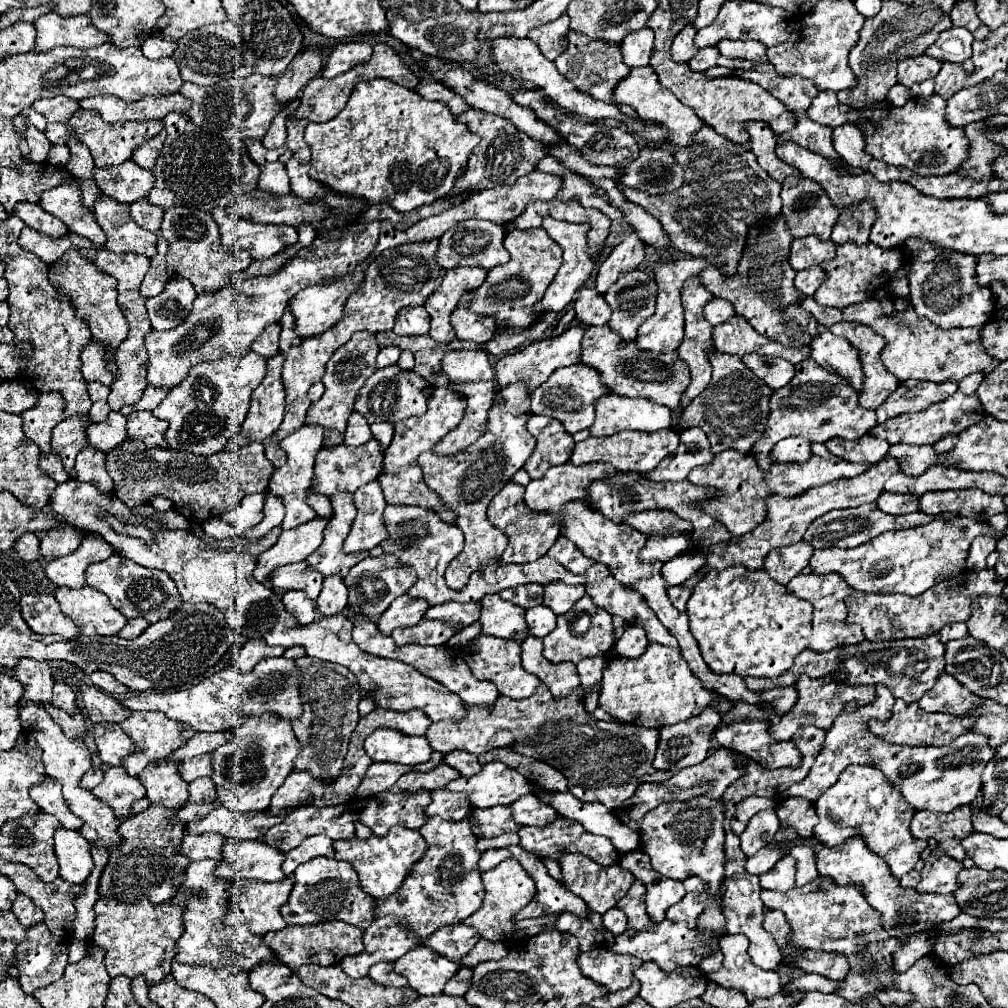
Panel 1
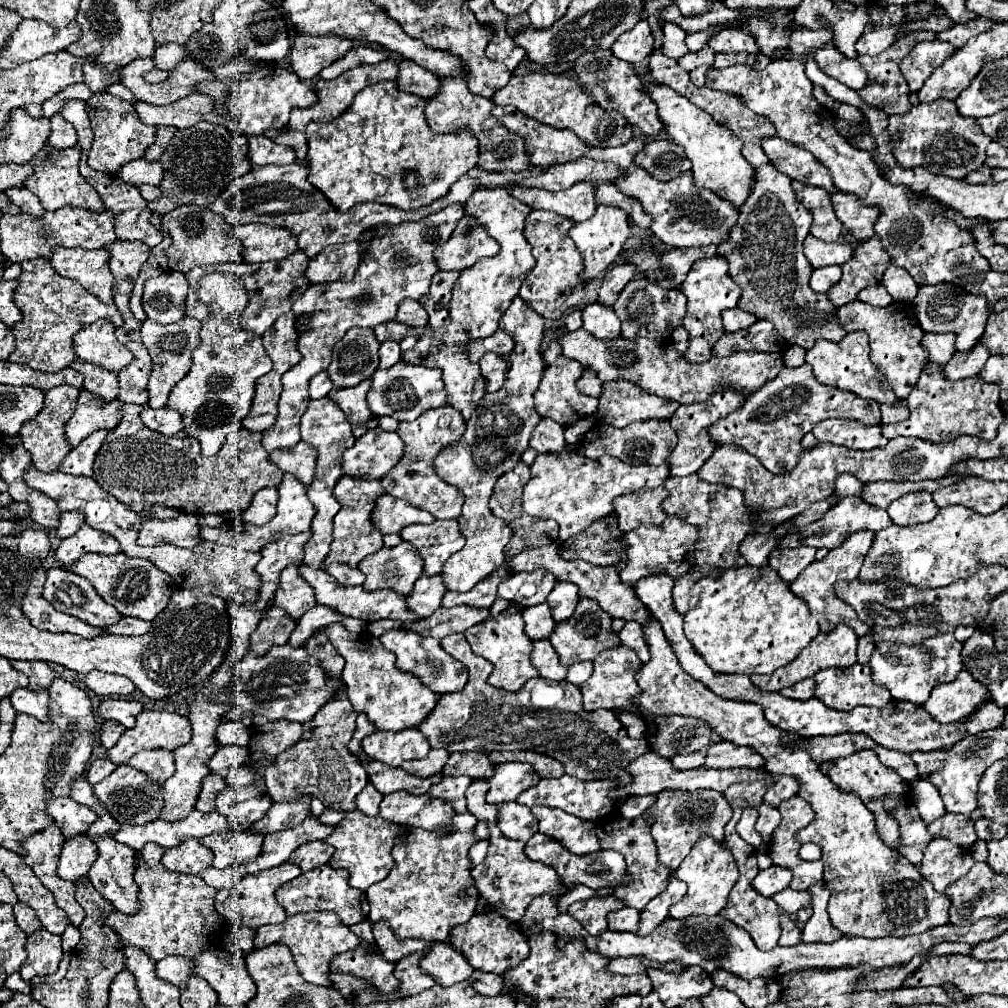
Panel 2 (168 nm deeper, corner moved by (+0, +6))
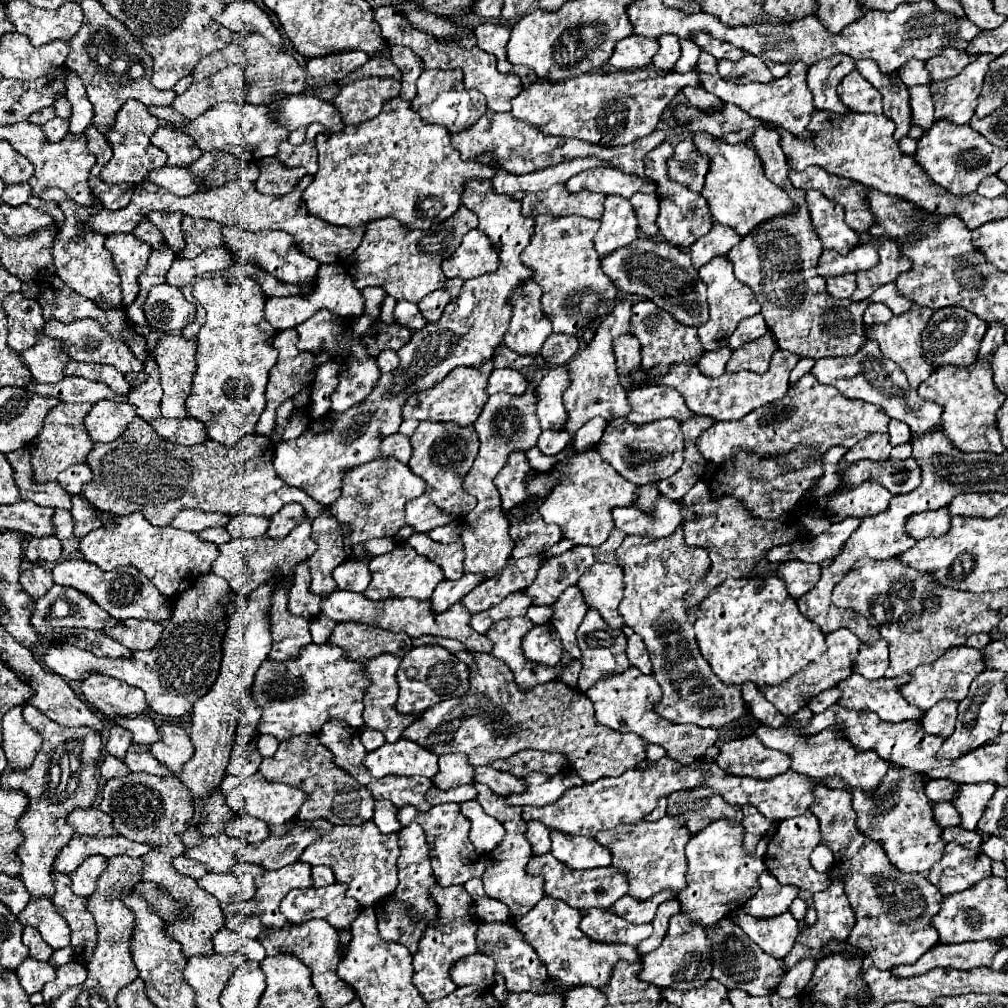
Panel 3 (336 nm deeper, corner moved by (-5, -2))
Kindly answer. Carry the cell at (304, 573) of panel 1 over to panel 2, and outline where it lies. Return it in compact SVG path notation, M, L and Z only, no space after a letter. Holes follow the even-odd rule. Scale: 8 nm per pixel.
M300 563L298 565L298 573L314 587L314 593L316 593L316 601L320 605L326 605L342 615L348 615L348 617L356 617L356 619L362 619L366 623L372 623L372 621L378 621L378 619L400 619L400 621L416 621L416 617L406 609L406 601L404 601L404 595L398 595L394 591L388 591L388 589L382 589L382 591L366 591L364 587L338 587L336 581L322 569L316 569L316 567L310 567L310 565L304 565Z

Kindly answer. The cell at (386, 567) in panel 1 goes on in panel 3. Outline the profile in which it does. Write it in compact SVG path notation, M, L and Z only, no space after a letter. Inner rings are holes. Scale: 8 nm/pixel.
M401 543L391 553L373 557L369 563L369 569L371 569L373 577L363 595L373 601L381 601L381 599L389 599L389 597L431 599L431 593L437 587L437 583L441 583L445 579L441 567L435 565L433 561L429 561L427 557L417 555L417 551L409 543Z

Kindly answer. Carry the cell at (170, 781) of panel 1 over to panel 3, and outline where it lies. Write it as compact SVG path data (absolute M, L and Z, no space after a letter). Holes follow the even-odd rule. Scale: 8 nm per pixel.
M133 743L125 755L125 765L131 769L131 771L145 771L145 773L151 773L151 775L169 775L169 771L149 753L145 751L145 745L137 745Z

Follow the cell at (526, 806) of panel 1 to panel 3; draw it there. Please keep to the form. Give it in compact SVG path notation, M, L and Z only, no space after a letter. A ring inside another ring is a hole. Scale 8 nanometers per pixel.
M551 831L551 853L571 869L597 869L611 865L611 853L593 837L573 837Z

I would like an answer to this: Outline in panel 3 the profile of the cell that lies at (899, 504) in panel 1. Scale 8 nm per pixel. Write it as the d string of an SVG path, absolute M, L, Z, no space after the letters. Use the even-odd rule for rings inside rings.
M947 507L937 509L937 511L923 511L913 515L907 521L907 531L913 539L925 539L929 535L933 537L941 537L943 533L947 533L951 527L951 515L947 511Z

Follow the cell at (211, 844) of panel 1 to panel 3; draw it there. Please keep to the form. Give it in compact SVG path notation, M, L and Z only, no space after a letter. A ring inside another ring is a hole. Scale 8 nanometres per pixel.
M181 855L181 857L175 857L175 859L171 861L171 865L175 867L175 871L177 871L177 873L189 875L189 877L193 877L193 879L199 879L201 875L205 875L205 873L207 873L207 869L205 869L203 865L199 865L199 861L187 859L185 855Z

